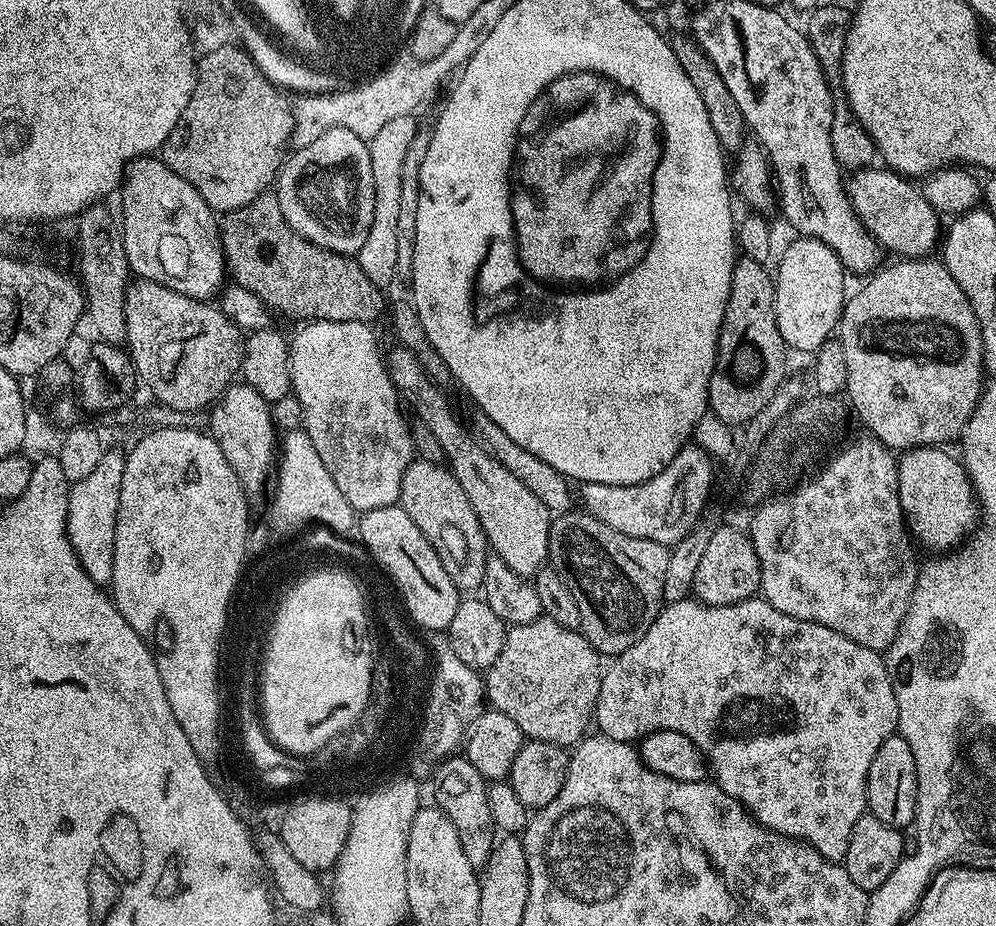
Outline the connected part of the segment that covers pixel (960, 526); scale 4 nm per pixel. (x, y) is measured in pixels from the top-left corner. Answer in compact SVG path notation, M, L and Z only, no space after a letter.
M940 446L910 448L899 457L896 465L898 498L904 511L904 523L908 525L913 541L917 545L925 544L932 554L942 554L957 547L978 524L978 501L968 473L957 457L955 460L950 453L944 451L948 450Z

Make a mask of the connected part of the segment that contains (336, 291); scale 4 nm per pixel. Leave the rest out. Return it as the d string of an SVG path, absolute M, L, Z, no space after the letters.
M268 192L258 194L258 196L254 198L253 202L247 203L246 206L236 208L232 212L225 213L221 219L220 225L225 265L229 275L231 276L231 279L233 276L234 279L232 280L235 282L235 285L244 287L254 292L256 298L263 305L265 303L268 307L286 316L302 318L301 320L324 320L328 316L332 316L332 318L346 318L346 316L348 316L348 257L340 256L334 252L326 251L324 248L319 247L317 244L310 243L308 239L302 238L302 236L298 234L298 232L294 230L292 226L290 226L285 218L285 215L282 214L281 204L278 202L277 196L271 195Z

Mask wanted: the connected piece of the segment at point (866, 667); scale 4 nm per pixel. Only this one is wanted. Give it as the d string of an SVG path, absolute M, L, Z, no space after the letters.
M695 598L676 600L665 603L660 613L654 618L650 630L630 650L615 657L607 665L603 673L594 724L603 735L615 740L639 742L651 732L658 730L678 730L678 734L686 734L698 750L702 750L714 783L730 798L734 798L764 828L788 836L792 840L802 840L809 844L818 854L828 860L843 861L846 846L850 846L850 834L854 830L854 822L866 814L867 778L870 764L878 753L878 748L891 736L897 735L898 704L892 690L892 677L884 665L880 652L870 650L866 646L858 646L858 642L850 642L842 634L830 630L830 626L822 626L818 622L806 622L798 618L790 618L790 614L782 614L774 605L763 598L743 600L737 604L714 606L701 604Z

